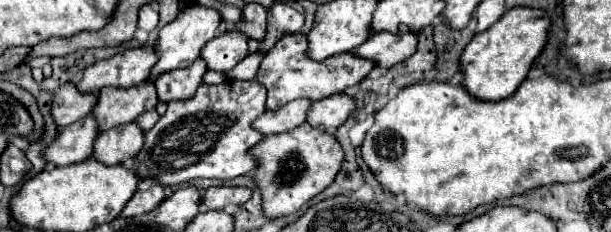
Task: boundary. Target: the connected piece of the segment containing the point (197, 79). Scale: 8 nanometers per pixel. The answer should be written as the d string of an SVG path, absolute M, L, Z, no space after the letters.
M197 59L187 69L177 69L177 71L173 69L173 71L167 71L167 73L159 75L159 79L155 79L157 99L163 101L163 103L191 99L195 95L197 87L201 85L205 69L207 69L205 61Z

